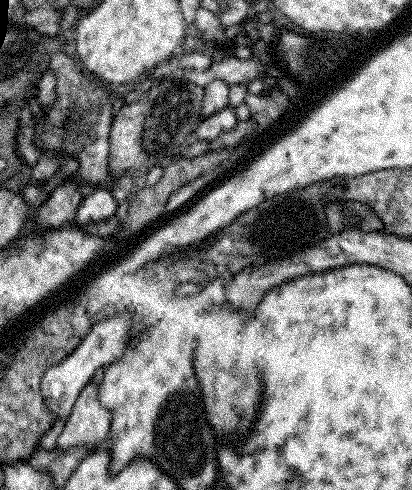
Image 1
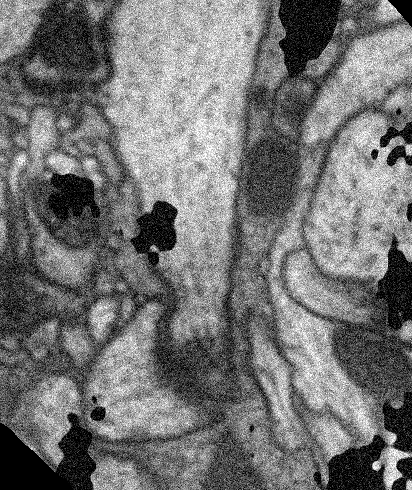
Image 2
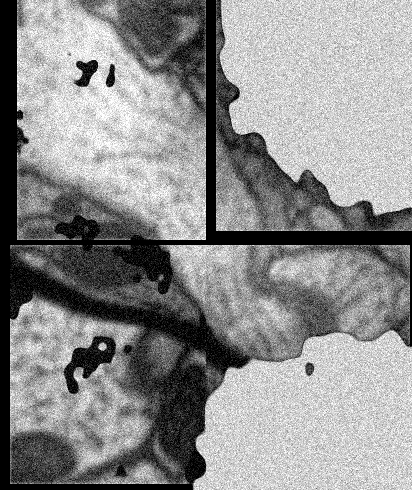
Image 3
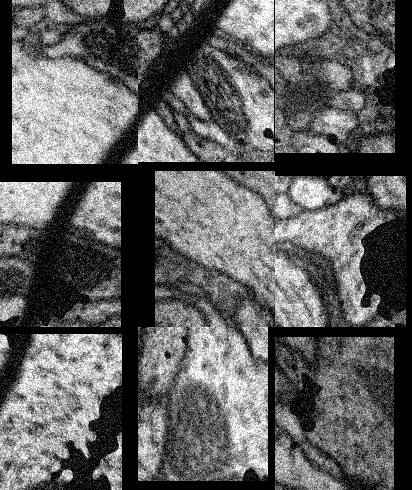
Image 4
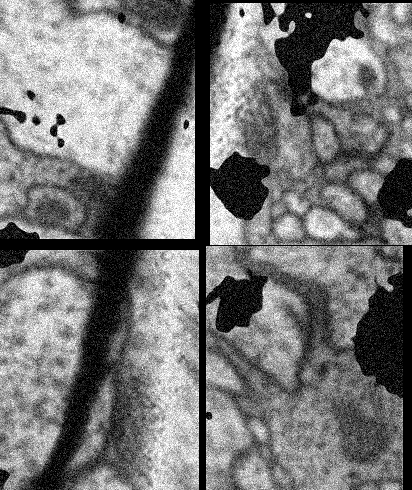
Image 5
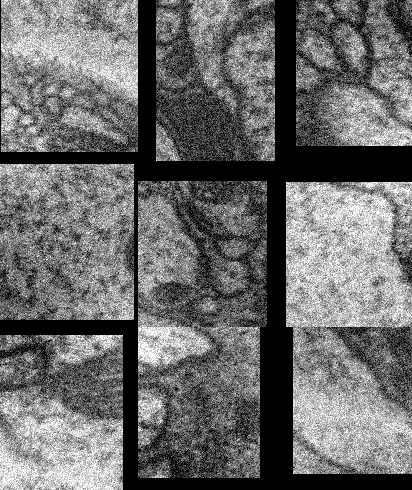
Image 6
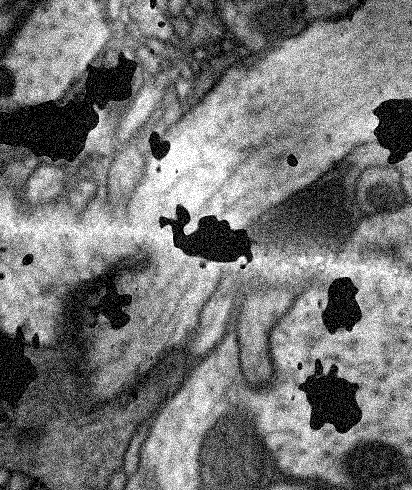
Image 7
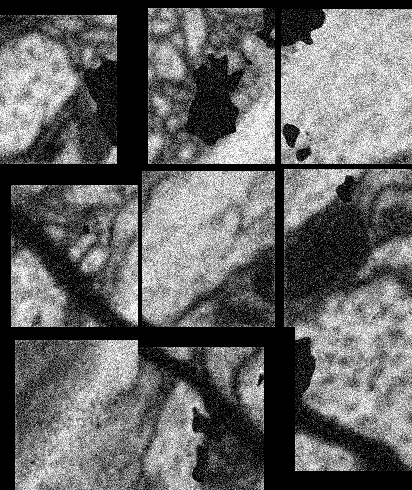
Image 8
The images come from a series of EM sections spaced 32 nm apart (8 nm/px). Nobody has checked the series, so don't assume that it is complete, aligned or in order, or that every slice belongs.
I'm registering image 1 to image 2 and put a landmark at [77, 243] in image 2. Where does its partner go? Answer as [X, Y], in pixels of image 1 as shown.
[145, 142]

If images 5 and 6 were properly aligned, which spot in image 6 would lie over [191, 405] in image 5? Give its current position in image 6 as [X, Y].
[65, 441]

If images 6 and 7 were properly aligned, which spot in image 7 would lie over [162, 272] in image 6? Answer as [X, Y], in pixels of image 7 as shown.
[27, 72]

